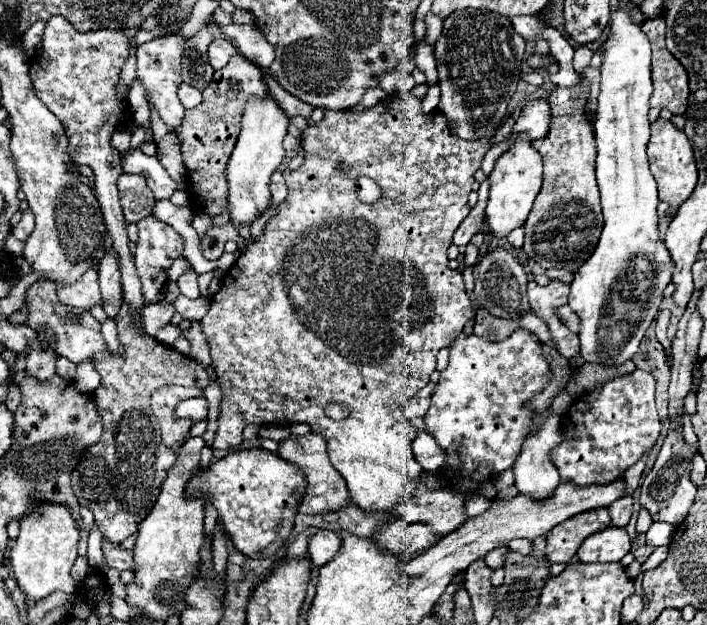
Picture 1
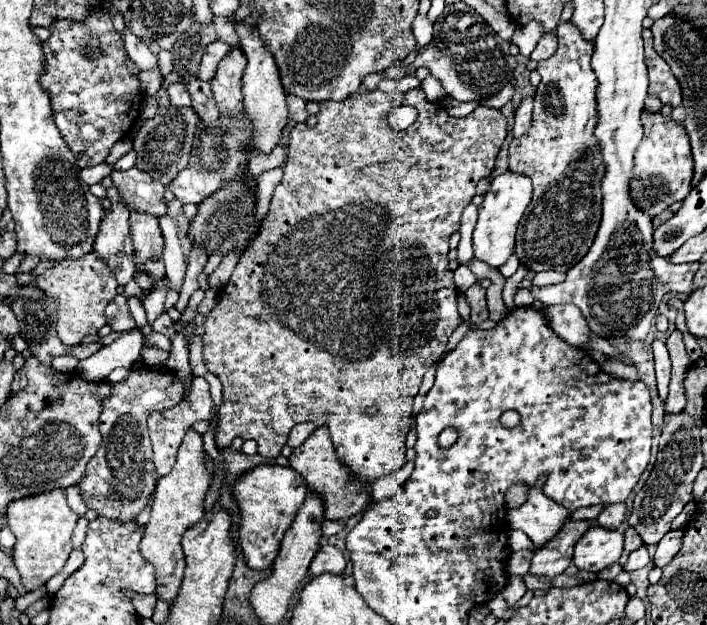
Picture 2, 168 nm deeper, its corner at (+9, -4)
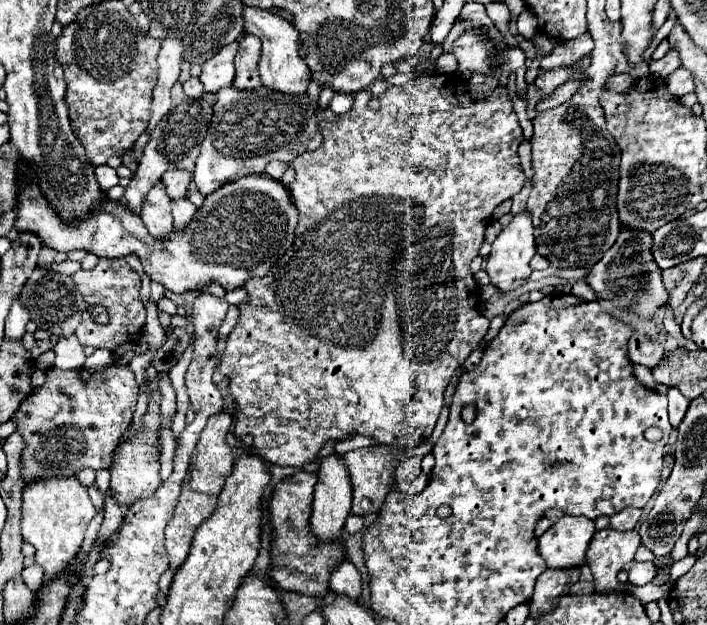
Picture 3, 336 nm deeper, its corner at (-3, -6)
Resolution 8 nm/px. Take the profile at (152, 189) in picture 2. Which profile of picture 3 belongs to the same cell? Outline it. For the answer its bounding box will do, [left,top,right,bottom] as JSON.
[162,170,192,200]

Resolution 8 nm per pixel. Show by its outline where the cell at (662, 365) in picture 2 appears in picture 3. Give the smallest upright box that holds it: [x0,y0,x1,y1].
[668,388,690,428]

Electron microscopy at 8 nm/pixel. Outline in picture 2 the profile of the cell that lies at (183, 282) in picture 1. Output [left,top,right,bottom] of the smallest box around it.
[160,216,186,292]

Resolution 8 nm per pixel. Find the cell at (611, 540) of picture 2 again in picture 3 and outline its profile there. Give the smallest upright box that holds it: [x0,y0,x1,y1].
[586,528,640,594]

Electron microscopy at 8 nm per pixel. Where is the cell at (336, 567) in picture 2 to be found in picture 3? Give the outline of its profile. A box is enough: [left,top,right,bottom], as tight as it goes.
[330,560,362,600]

